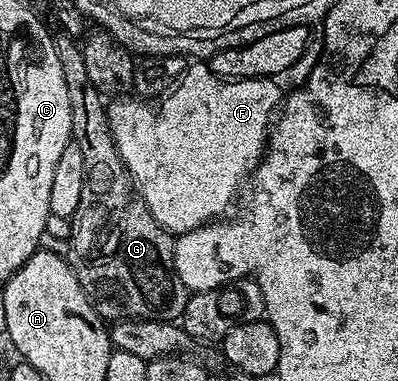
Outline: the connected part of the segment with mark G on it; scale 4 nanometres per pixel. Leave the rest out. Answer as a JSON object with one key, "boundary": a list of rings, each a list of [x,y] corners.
{"boundary":[[[58,33],[55,49],[59,65],[63,68],[63,81],[67,83],[67,97],[71,100],[72,141],[79,144],[83,152],[83,196],[79,196],[79,208],[75,208],[69,226],[69,254],[67,261],[75,272],[89,303],[105,320],[142,318],[143,320],[163,320],[177,322],[190,296],[183,280],[175,272],[173,263],[174,235],[162,228],[151,216],[145,199],[137,193],[135,183],[129,176],[129,169],[117,151],[113,133],[109,131],[109,111],[106,99],[97,91],[95,84],[87,77],[87,64],[78,39],[66,33]]]}

